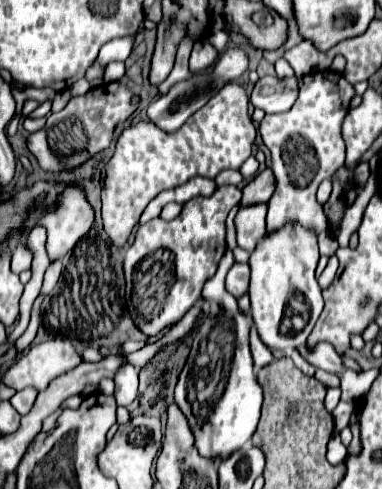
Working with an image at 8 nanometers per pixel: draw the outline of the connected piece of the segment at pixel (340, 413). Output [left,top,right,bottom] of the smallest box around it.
[332,385,355,433]

